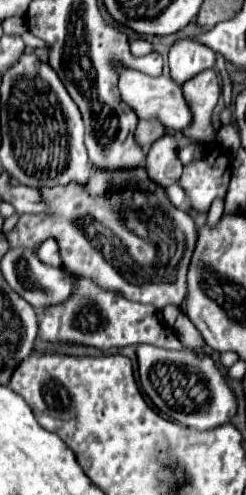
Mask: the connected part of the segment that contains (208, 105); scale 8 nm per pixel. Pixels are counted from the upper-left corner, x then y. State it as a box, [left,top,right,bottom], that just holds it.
[183,68,221,144]

